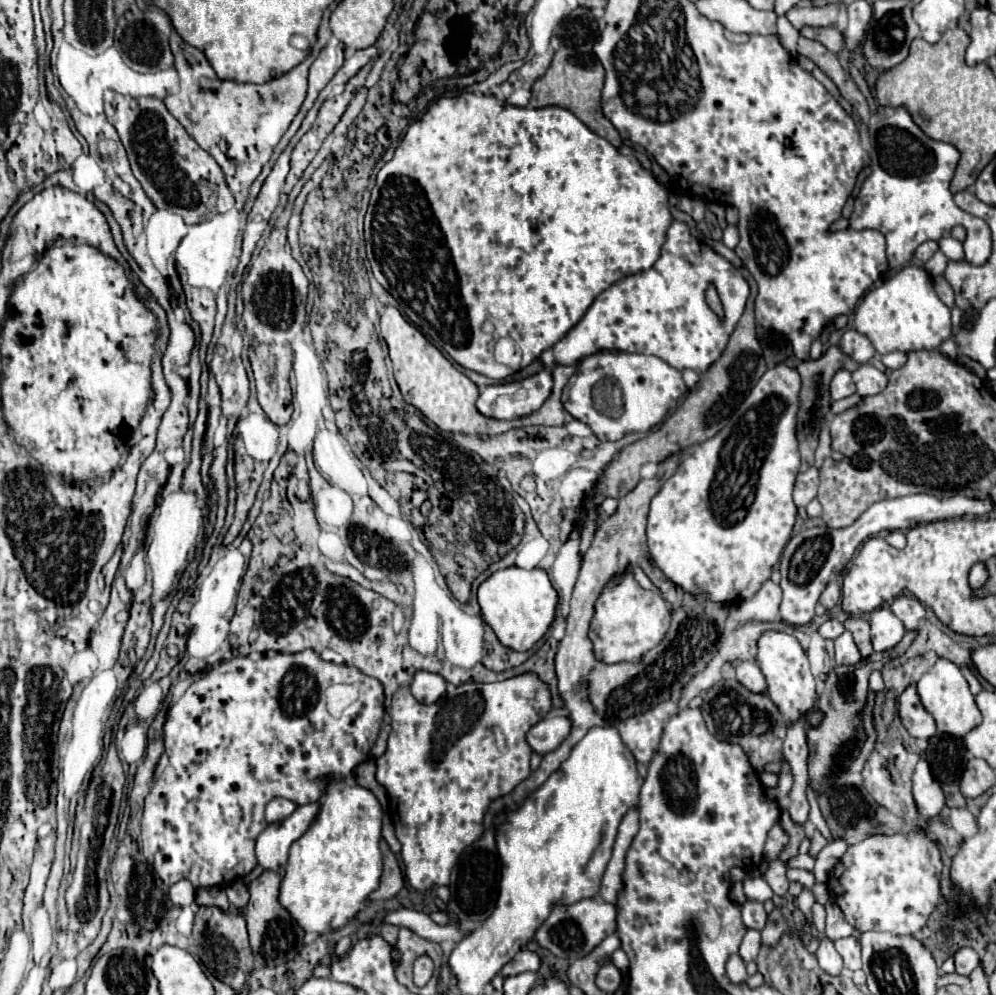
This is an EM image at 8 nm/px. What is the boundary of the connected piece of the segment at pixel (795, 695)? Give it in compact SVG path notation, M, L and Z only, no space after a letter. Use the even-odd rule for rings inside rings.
M766 630L758 638L756 662L768 682L766 694L774 700L774 704L778 704L778 708L782 708L782 714L786 716L786 724L792 724L794 720L808 716L810 724L818 726L822 720L822 714L814 708L816 706L816 680L810 672L808 656L806 656L804 648L800 646L800 642L796 640L796 636L778 632L778 630ZM812 710L814 710L814 714L808 714Z

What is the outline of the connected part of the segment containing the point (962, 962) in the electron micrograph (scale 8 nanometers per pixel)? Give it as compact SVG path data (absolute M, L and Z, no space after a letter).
M960 948L954 954L954 960L956 960L956 972L962 976L970 976L970 972L980 964L980 956L972 948Z

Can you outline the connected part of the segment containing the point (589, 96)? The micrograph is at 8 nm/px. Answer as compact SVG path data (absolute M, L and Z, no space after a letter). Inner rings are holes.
M560 46L560 50L554 54L554 60L548 68L548 72L532 86L532 98L530 98L530 108L544 108L544 106L562 106L570 112L574 112L592 132L596 132L598 136L606 138L612 146L620 148L622 140L620 134L616 132L616 128L610 124L610 120L604 116L602 112L602 104L600 104L600 94L602 94L602 86L604 86L604 68L600 62L594 62L594 66L578 66L574 62L570 62L570 50L566 46ZM552 74L572 74L572 76L552 76Z

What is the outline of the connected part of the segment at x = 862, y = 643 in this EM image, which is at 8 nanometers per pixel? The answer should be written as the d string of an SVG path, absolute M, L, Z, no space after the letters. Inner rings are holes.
M850 616L850 618L844 622L844 628L854 634L854 642L856 642L856 646L860 648L860 652L862 652L864 658L874 652L874 650L872 650L872 644L870 644L870 624L868 624L864 618Z

